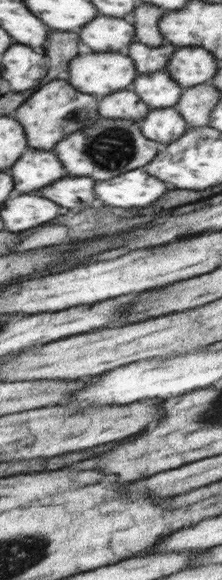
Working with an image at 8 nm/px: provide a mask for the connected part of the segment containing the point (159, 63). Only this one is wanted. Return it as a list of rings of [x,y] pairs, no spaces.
[[[134,40],[125,53],[134,60],[140,74],[164,70],[175,50],[176,46],[171,43],[165,43],[159,47],[149,47]]]

